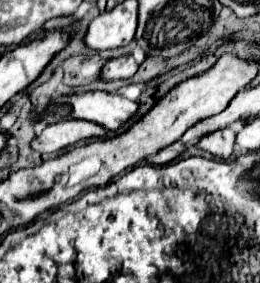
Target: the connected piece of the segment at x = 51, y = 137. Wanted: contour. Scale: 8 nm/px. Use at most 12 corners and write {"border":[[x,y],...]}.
{"border":[[86,120],[46,126],[30,142],[38,154],[50,154],[106,130]]}

